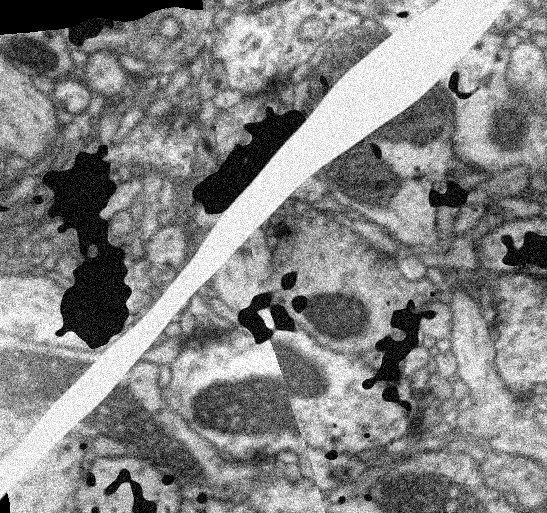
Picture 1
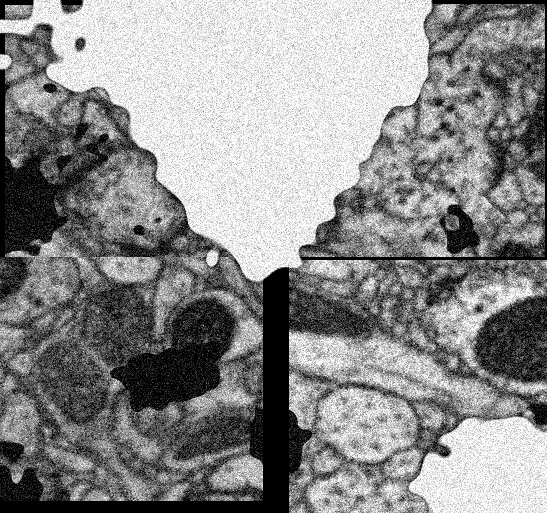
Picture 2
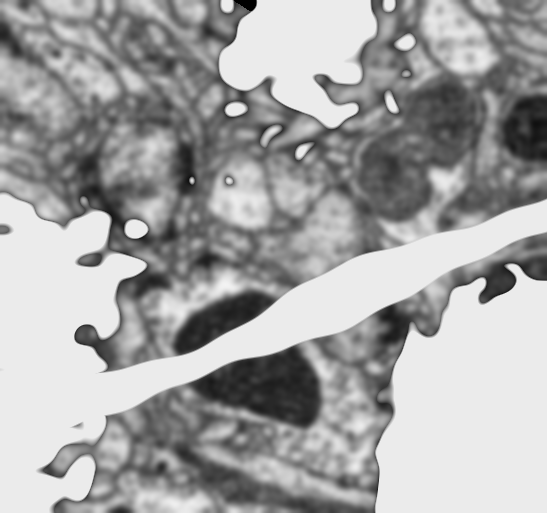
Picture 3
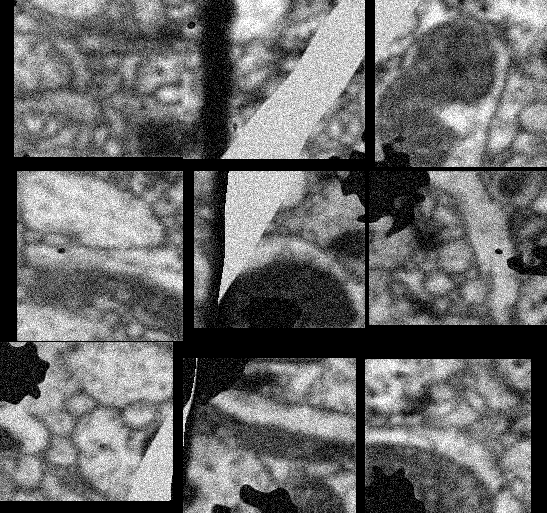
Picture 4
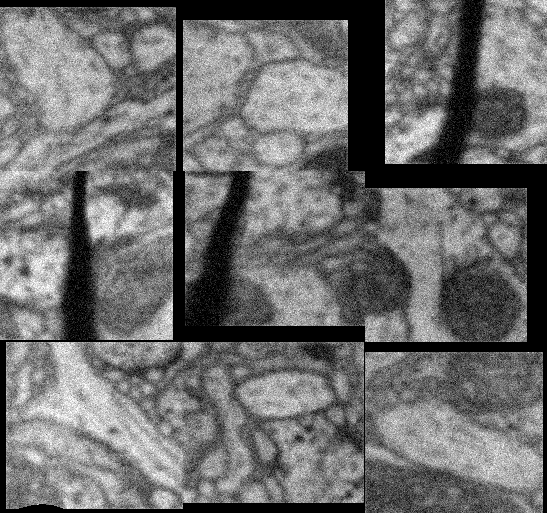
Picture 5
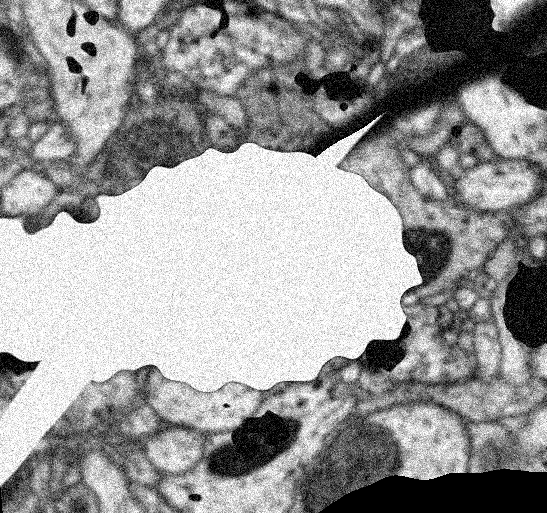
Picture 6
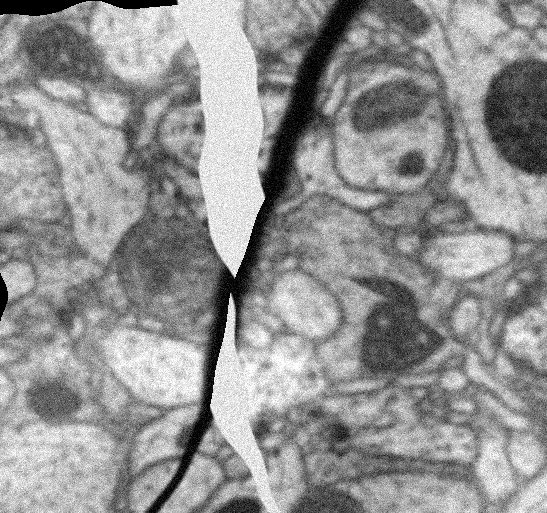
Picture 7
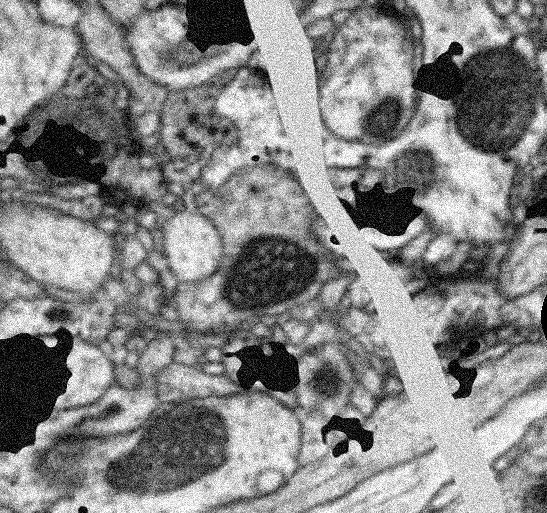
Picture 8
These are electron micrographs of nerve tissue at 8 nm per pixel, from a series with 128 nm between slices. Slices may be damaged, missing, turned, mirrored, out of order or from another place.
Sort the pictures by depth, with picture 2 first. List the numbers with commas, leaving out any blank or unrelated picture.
2, 3, 4, 1, 5, 6, 7, 8

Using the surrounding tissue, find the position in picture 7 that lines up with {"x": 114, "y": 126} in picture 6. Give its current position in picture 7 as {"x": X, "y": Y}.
{"x": 124, "y": 225}

